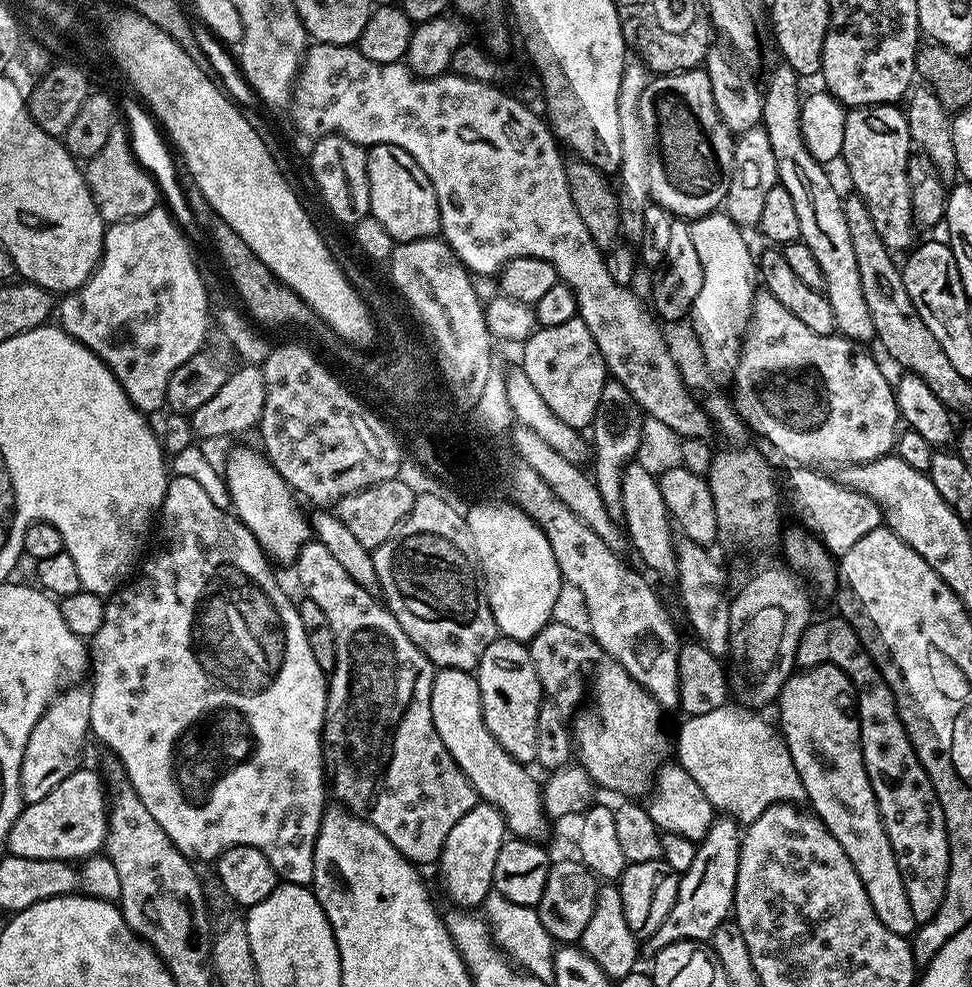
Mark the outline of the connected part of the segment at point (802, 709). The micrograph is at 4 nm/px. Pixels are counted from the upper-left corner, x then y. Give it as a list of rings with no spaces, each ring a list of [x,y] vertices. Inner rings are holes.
[[[832,662],[797,671],[784,683],[784,689],[778,697],[779,704],[778,728],[790,758],[797,767],[802,786],[805,787],[811,811],[823,822],[826,830],[830,830],[830,834],[838,838],[838,846],[846,850],[846,858],[854,862],[854,870],[858,870],[858,878],[862,878],[862,886],[866,886],[870,906],[874,906],[874,914],[878,914],[882,926],[886,926],[886,930],[894,930],[894,934],[899,936],[911,937],[918,925],[914,913],[910,911],[910,898],[906,898],[906,886],[902,882],[902,874],[898,870],[898,862],[894,858],[894,850],[890,846],[890,838],[880,816],[869,765],[868,768],[864,765],[864,748],[860,745],[860,720],[856,717],[858,700],[854,695],[852,679],[843,667]]]

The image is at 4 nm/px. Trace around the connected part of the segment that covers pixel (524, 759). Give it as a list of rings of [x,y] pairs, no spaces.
[[[497,638],[490,642],[474,675],[480,687],[486,730],[494,734],[506,754],[510,754],[522,765],[531,765],[538,750],[538,710],[542,703],[542,689],[534,670],[534,662],[528,653],[528,644],[507,638]]]

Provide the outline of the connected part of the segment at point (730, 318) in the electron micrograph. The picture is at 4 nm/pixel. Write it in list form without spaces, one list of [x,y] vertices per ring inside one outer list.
[[[723,210],[697,216],[690,223],[690,238],[694,241],[694,250],[698,250],[698,262],[702,262],[704,279],[702,290],[698,290],[698,298],[694,298],[690,321],[696,331],[696,340],[700,343],[700,352],[704,355],[704,364],[716,376],[731,377],[736,371],[736,364],[742,355],[742,341],[752,318],[752,304],[758,291],[758,260],[754,252],[752,256],[743,235],[745,233],[740,225],[734,223]]]

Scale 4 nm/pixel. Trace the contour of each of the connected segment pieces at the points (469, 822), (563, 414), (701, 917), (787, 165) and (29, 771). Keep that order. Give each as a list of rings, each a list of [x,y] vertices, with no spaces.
[[[478,802],[458,822],[442,846],[438,861],[440,884],[455,907],[476,910],[483,905],[489,892],[493,891],[494,862],[498,862],[498,850],[502,850],[506,829],[502,814],[492,804]]]
[[[579,318],[570,322],[562,322],[562,326],[549,328],[537,327],[522,345],[524,361],[522,367],[526,378],[530,378],[538,394],[572,428],[587,429],[598,410],[602,388],[609,379],[604,359],[598,350],[598,342],[594,342],[594,334],[586,327],[586,322]]]
[[[732,818],[713,819],[710,830],[704,840],[696,845],[694,862],[680,877],[680,885],[675,885],[674,899],[671,901],[666,922],[654,930],[652,936],[647,937],[646,944],[650,950],[649,953],[660,952],[666,946],[670,946],[679,940],[698,940],[701,942],[711,941],[714,930],[718,928],[722,921],[729,919],[733,915],[734,905],[736,903],[736,879],[738,878],[738,862],[740,861],[740,841],[742,839],[742,828],[736,820]]]
[[[780,62],[768,76],[768,88],[763,89],[764,118],[762,127],[770,134],[770,146],[774,146],[774,158],[778,162],[778,182],[794,198],[794,211],[798,214],[800,240],[814,254],[818,270],[824,279],[823,293],[828,297],[830,310],[834,310],[834,322],[839,335],[850,340],[865,342],[876,335],[870,318],[870,306],[862,294],[862,281],[858,278],[858,261],[854,258],[854,245],[850,242],[850,230],[846,227],[846,214],[841,193],[836,193],[832,180],[821,161],[815,160],[802,138],[800,106],[802,92],[796,89],[798,77],[789,64]]]
[[[65,687],[49,704],[42,718],[38,718],[26,742],[26,754],[22,758],[20,771],[20,793],[25,804],[33,804],[46,798],[46,794],[50,794],[50,790],[54,790],[58,782],[62,782],[71,772],[76,771],[81,763],[80,751],[84,748],[84,735],[87,737],[90,732],[92,694],[87,687],[67,688]]]

